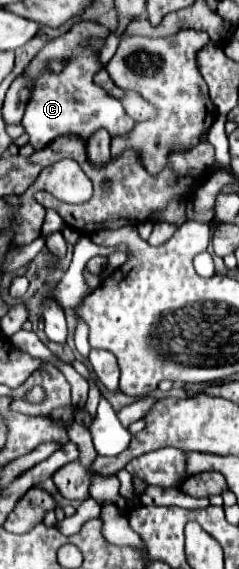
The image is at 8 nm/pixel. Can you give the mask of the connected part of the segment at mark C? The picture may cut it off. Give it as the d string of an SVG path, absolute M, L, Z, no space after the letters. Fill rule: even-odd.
M79 22L61 38L47 42L45 48L37 54L37 58L25 68L23 76L29 76L33 80L35 90L25 108L25 116L23 116L21 124L23 124L25 132L29 134L29 144L35 150L45 148L45 144L53 142L59 136L75 134L75 136L81 136L87 140L99 128L109 130L111 136L127 134L133 130L135 122L125 114L121 102L115 100L113 96L105 94L99 86L93 84L93 76L95 76L95 72L101 70L101 66L97 62L97 54L93 54L93 50L85 48L85 44L89 44L89 40L105 38L105 36L109 36L109 32L103 26L99 26L95 22ZM55 56L57 58L65 56L65 62L67 62L65 72L51 74L45 70L45 64L49 60L53 60Z

